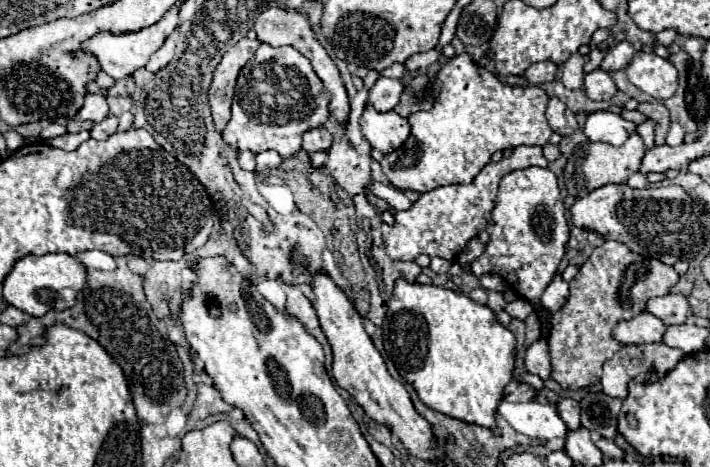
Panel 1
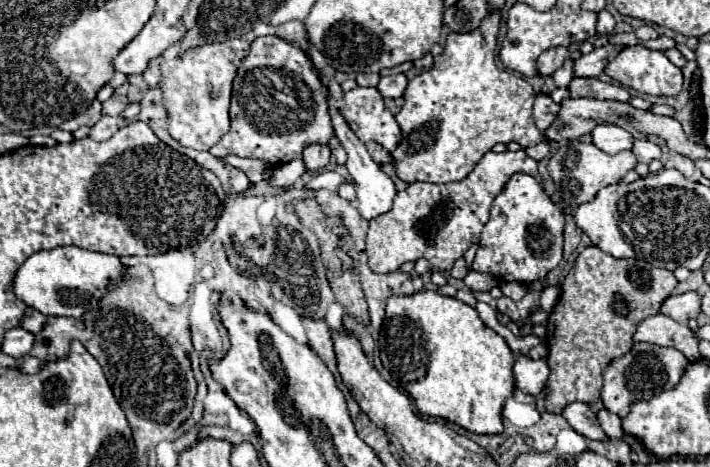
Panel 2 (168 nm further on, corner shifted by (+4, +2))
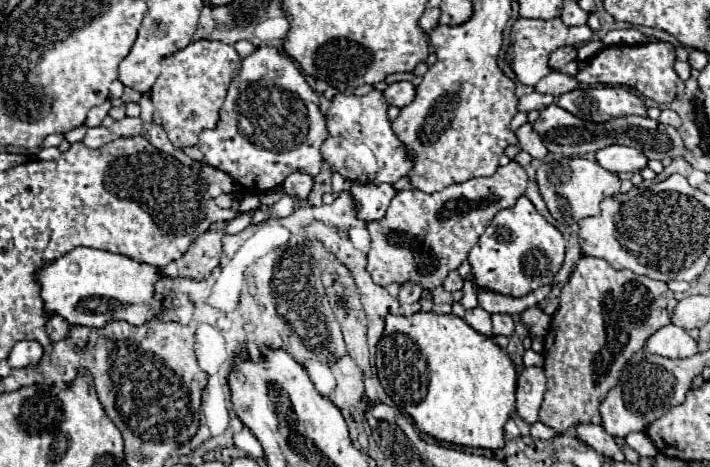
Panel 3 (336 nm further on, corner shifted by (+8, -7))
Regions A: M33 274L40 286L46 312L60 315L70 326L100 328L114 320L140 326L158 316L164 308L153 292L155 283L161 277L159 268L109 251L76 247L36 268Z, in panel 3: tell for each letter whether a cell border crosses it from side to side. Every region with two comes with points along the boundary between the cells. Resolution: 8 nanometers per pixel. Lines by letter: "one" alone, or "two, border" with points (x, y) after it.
A: one

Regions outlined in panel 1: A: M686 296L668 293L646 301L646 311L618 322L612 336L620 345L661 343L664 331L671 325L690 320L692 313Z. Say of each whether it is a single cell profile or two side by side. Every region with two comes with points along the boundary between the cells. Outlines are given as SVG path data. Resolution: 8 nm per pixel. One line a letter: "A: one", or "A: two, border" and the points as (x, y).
A: two, border (646, 311), (655, 315), (666, 327)

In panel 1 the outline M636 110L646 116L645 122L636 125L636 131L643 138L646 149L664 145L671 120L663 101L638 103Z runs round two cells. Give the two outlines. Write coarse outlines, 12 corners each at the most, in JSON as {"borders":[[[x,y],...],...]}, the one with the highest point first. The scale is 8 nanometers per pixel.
{"borders":[[[663,101],[638,103],[636,110],[657,122],[654,143],[664,145],[671,120]],[[650,117],[636,125],[646,149],[655,146],[657,122]]]}

